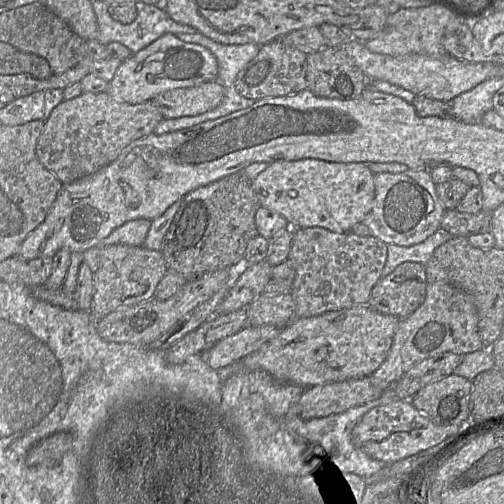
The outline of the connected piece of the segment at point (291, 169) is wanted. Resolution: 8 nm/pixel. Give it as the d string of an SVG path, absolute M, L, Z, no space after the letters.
M308 158L296 161L276 160L269 163L252 181L252 188L259 206L281 214L293 229L322 227L335 233L347 233L351 232L354 225L362 223L373 207L374 175L365 163L336 163Z

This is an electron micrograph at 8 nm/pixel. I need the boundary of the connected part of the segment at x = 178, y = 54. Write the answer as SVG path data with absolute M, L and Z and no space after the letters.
M167 33L122 62L106 92L117 102L136 105L151 101L165 91L215 81L217 77L218 62L212 52Z

